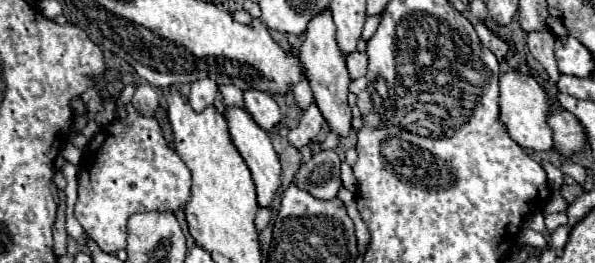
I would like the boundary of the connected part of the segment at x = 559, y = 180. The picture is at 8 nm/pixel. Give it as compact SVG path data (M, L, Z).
M541 161L541 165L543 165L543 169L547 171L549 185L551 185L555 191L561 189L561 185L563 185L563 173L561 173L557 167L553 167L549 161Z

